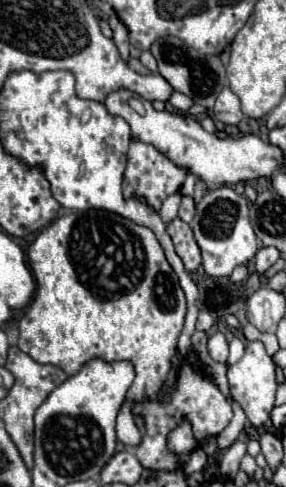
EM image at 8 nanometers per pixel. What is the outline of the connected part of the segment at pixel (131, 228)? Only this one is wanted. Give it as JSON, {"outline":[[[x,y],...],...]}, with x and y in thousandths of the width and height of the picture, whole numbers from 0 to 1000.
{"outline":[[[360,429],[234,437],[199,446],[129,483],[122,499],[101,507],[94,532],[129,593],[94,643],[66,659],[59,713],[136,745],[213,754],[234,770],[262,770],[318,733],[353,733],[367,741],[451,737],[472,749],[479,774],[409,856],[409,901],[444,918],[479,918],[500,889],[458,852],[458,823],[535,815],[577,786],[654,639],[626,573],[584,540],[542,478],[521,466]]]}

